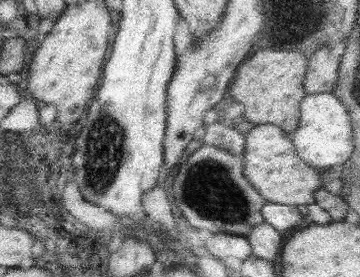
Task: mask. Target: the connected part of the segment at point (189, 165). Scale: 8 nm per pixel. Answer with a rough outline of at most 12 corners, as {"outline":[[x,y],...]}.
{"outline":[[203,124],[177,167],[181,217],[245,236],[267,202],[244,178],[244,134]]}

